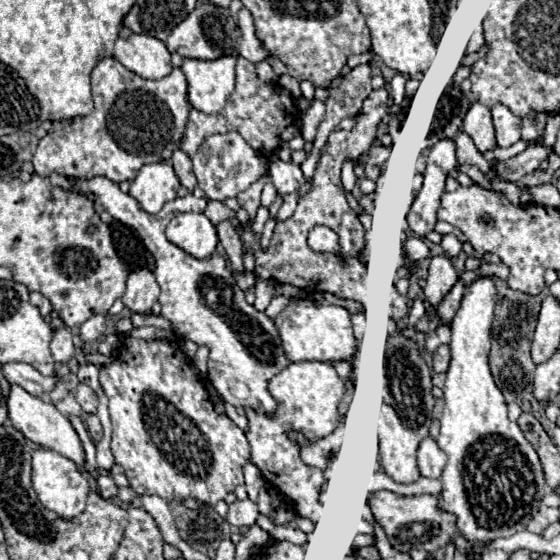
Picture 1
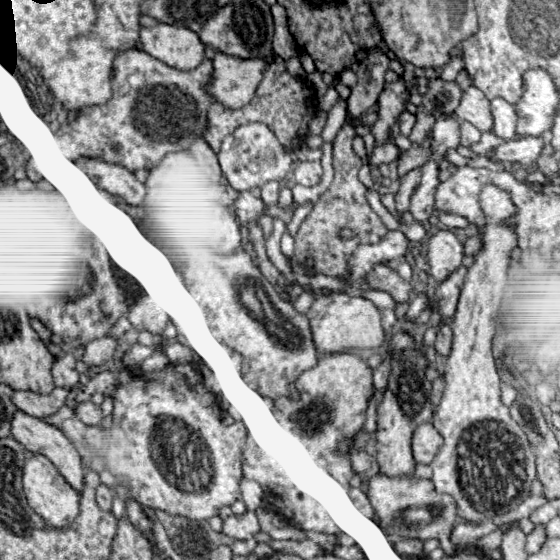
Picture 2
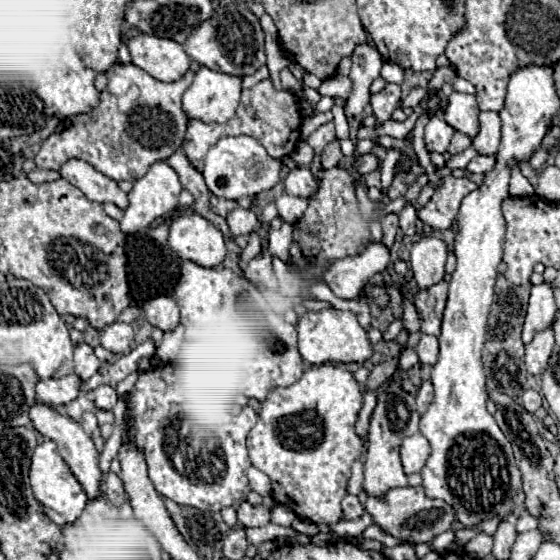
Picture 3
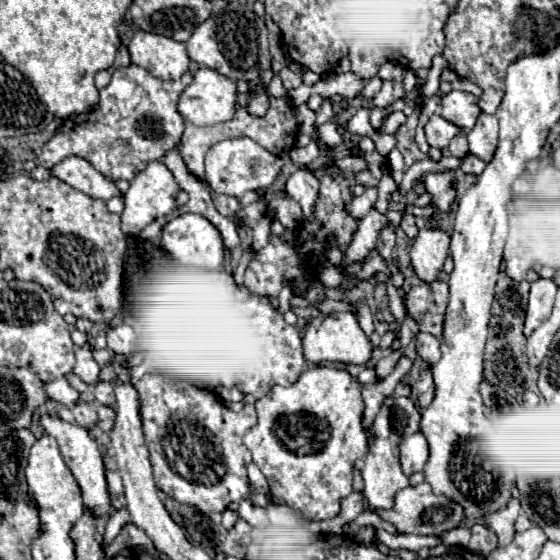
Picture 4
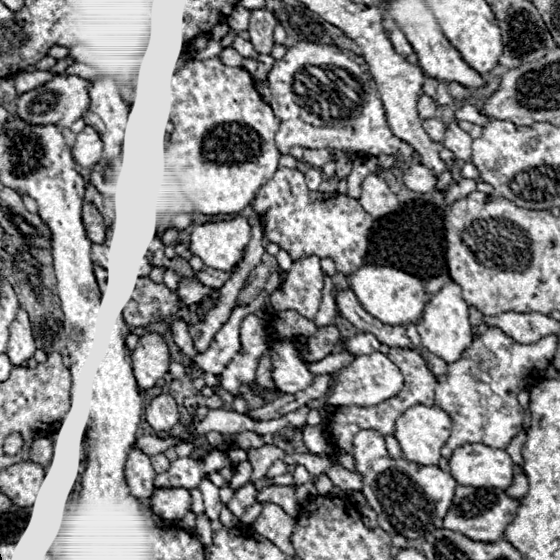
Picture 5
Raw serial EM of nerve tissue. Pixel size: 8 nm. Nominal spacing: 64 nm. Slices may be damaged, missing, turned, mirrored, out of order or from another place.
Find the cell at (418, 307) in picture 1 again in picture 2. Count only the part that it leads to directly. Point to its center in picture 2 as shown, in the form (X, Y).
(417, 305)

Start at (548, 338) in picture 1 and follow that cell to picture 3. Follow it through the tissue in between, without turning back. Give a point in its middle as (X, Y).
(542, 311)

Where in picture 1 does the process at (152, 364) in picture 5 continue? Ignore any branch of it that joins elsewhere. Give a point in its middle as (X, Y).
(442, 277)

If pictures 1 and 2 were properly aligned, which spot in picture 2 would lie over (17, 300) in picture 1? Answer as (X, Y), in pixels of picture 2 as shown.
(14, 322)

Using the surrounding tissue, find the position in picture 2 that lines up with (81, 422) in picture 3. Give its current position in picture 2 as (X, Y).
(67, 434)

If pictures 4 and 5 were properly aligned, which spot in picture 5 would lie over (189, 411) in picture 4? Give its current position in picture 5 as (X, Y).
(341, 131)

